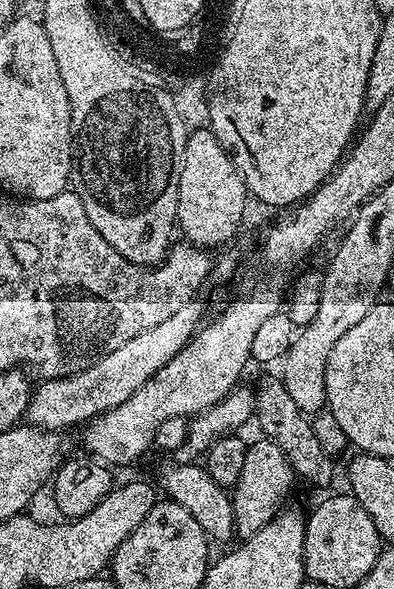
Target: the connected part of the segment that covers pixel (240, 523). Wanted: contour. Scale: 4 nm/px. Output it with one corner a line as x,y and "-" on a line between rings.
257,438
254,444
247,447
247,459
243,461
243,474
239,474
239,482
231,489
233,502
233,531
238,537
244,538
255,534
267,522
271,522
282,511
285,499
293,488
295,473
283,450
270,440

